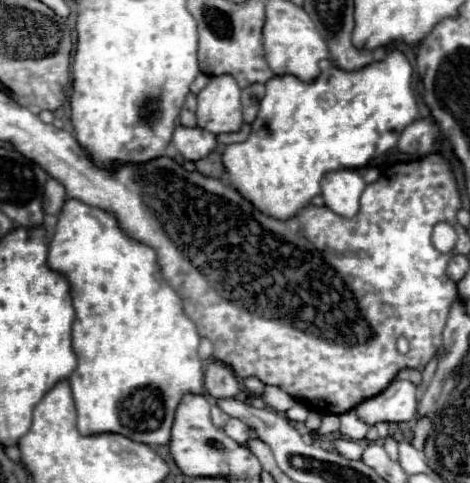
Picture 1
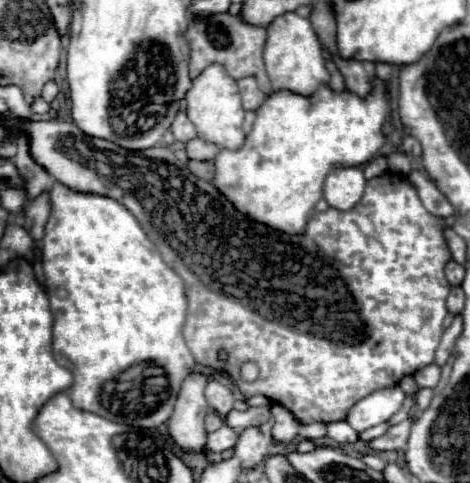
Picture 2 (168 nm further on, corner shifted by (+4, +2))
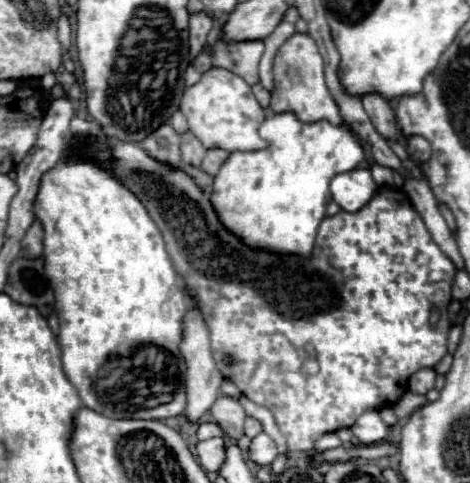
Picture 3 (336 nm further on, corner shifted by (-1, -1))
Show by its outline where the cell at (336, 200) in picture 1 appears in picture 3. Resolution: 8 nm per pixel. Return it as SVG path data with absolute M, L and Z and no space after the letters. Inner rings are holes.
M353 169L331 179L333 201L339 203L343 211L359 211L377 191L377 185L369 169Z

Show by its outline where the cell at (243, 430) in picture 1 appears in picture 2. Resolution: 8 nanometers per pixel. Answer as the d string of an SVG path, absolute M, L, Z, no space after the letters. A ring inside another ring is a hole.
M224 422L216 432L208 434L206 448L212 450L212 452L224 452L228 448L234 448L236 442L238 442L238 432Z

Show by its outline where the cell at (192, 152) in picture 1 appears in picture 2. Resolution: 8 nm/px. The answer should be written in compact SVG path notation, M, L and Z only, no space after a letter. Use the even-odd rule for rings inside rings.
M192 138L186 142L184 152L188 154L190 160L212 160L218 154L218 146L202 138Z

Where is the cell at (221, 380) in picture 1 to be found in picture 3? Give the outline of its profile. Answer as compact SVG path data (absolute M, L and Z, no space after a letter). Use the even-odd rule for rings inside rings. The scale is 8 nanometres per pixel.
M221 395L211 407L211 415L213 415L215 423L219 423L219 427L231 439L239 439L243 435L243 423L245 423L247 415L237 399Z

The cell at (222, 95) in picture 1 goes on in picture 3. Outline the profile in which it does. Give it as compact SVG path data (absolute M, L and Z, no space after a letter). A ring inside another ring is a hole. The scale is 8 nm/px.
M209 69L201 75L201 79L185 89L179 109L187 117L191 133L203 143L205 149L219 147L229 153L233 151L255 151L267 147L267 143L259 137L259 125L265 121L265 111L255 99L251 87L239 75L227 69Z

